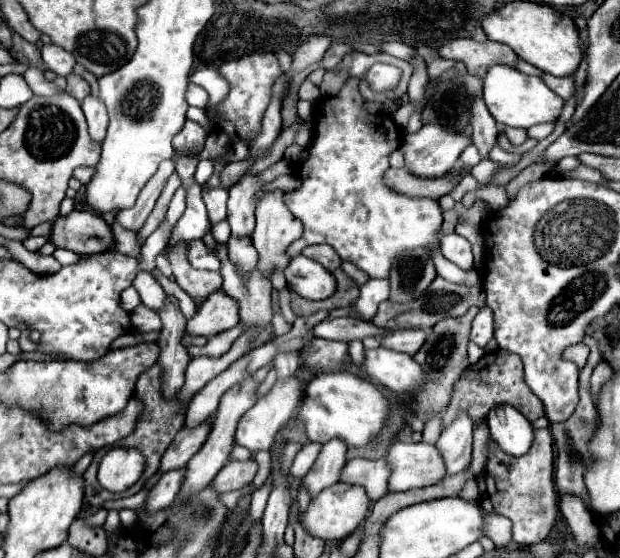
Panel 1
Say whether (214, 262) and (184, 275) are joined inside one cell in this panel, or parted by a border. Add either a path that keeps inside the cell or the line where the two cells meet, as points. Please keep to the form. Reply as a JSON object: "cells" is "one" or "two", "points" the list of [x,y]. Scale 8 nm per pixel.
{"cells":"two","points":[[188,242],[189,263],[191,263],[191,265],[195,269],[219,272]]}

